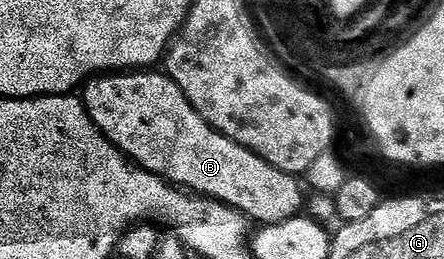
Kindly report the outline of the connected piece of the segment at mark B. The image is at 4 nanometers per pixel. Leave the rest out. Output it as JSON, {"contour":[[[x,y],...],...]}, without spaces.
{"contour":[[[138,69],[128,73],[102,73],[96,77],[90,78],[84,84],[83,102],[87,113],[91,117],[91,121],[97,128],[101,130],[101,134],[114,143],[115,146],[125,155],[125,158],[132,161],[136,166],[149,171],[152,175],[157,175],[161,179],[165,179],[174,187],[180,187],[192,194],[202,196],[207,199],[218,199],[220,203],[226,203],[228,207],[234,207],[236,211],[240,211],[242,215],[248,217],[254,224],[268,225],[271,223],[282,223],[288,219],[298,218],[302,214],[301,211],[301,187],[298,176],[288,175],[279,169],[275,169],[275,165],[271,165],[267,161],[260,159],[255,153],[251,153],[251,149],[247,149],[243,145],[239,145],[235,141],[231,141],[223,133],[219,133],[207,121],[203,121],[203,117],[199,117],[199,113],[187,101],[187,97],[179,89],[179,85],[175,85],[175,81],[171,81],[168,75],[157,69]]]}

